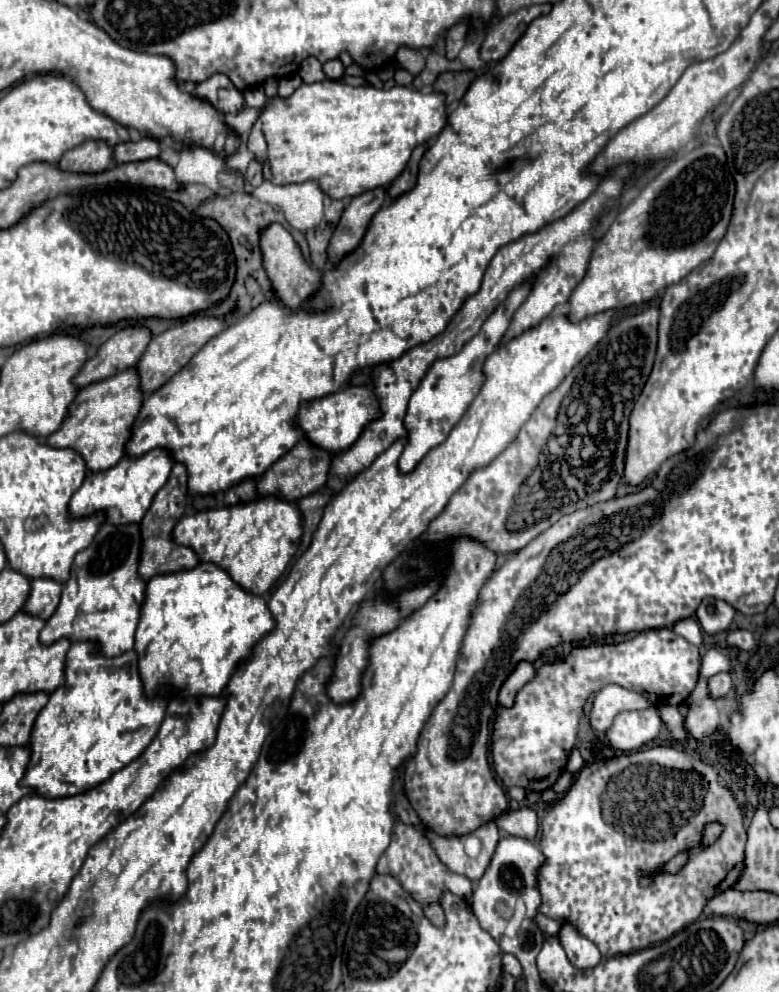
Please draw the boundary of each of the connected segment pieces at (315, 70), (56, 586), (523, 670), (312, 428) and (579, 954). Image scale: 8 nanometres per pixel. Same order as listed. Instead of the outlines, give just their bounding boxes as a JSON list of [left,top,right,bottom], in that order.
[[300,56,326,84],[24,578,62,620],[498,660,534,706],[298,386,380,452],[559,923,600,969]]

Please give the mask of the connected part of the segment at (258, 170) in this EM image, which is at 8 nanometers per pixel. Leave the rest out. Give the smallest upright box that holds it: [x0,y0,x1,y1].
[244,162,264,186]

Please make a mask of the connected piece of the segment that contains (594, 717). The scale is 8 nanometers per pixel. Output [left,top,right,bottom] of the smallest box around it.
[590,684,652,732]

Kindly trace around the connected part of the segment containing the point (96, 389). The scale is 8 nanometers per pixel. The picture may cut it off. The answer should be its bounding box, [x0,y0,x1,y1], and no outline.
[46,368,146,470]

